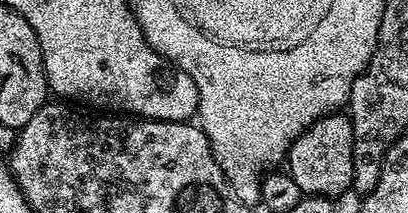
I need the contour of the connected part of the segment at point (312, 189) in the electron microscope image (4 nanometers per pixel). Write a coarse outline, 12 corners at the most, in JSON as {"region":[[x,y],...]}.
{"region":[[336,112],[287,151],[304,195],[336,196],[353,180],[353,128]]}

